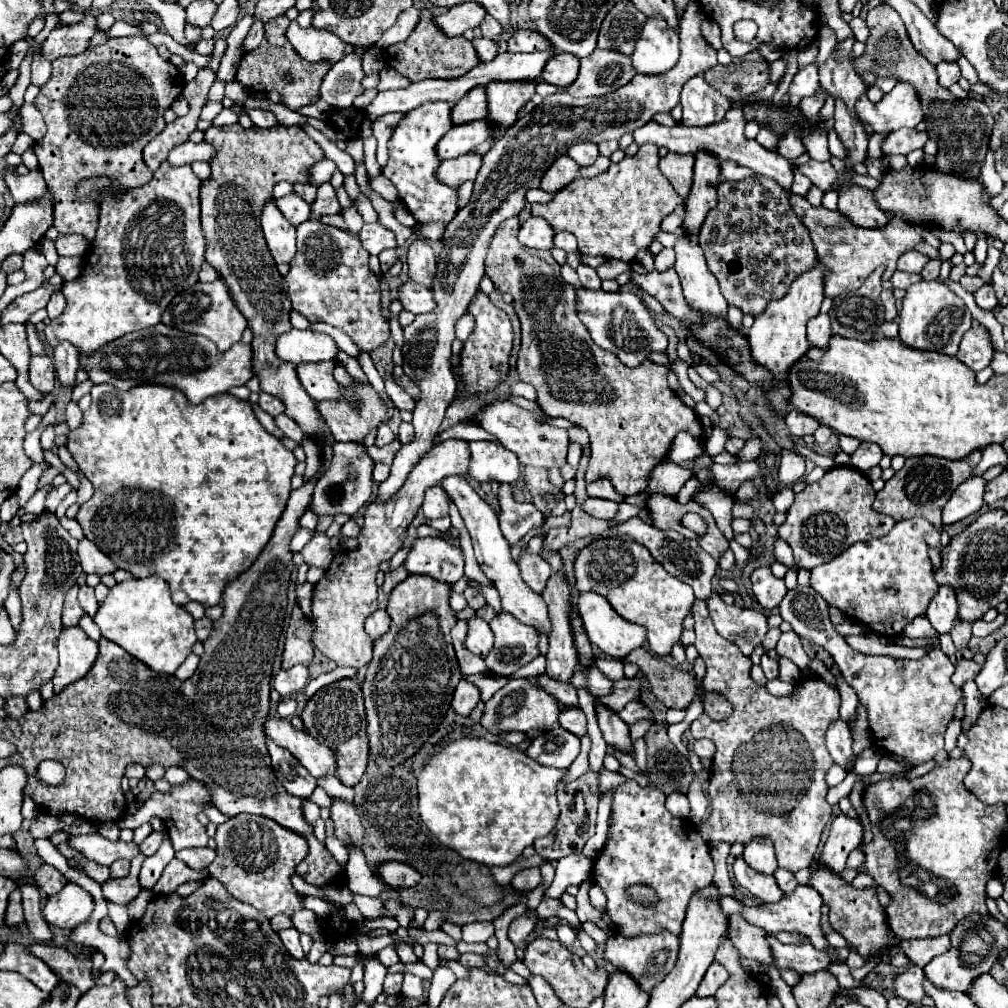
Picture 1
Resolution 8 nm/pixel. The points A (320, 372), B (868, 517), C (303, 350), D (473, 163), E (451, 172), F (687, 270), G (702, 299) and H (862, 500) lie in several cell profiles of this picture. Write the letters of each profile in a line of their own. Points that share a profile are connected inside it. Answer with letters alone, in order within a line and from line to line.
A
B H
C
D E
F G

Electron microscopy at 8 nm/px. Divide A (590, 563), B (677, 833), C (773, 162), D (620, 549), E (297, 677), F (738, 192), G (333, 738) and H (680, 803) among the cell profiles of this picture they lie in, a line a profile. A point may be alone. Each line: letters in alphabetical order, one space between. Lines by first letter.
A D
B
C
E
F
G
H

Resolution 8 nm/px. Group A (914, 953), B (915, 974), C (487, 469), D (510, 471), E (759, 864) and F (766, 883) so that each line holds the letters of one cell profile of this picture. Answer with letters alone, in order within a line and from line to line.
A
B
C D
E
F

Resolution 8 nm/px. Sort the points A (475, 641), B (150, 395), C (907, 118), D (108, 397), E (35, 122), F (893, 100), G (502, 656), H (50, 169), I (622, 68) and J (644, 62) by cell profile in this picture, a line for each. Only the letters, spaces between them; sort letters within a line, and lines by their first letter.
A
B D
C F
E
G
H
I
J

